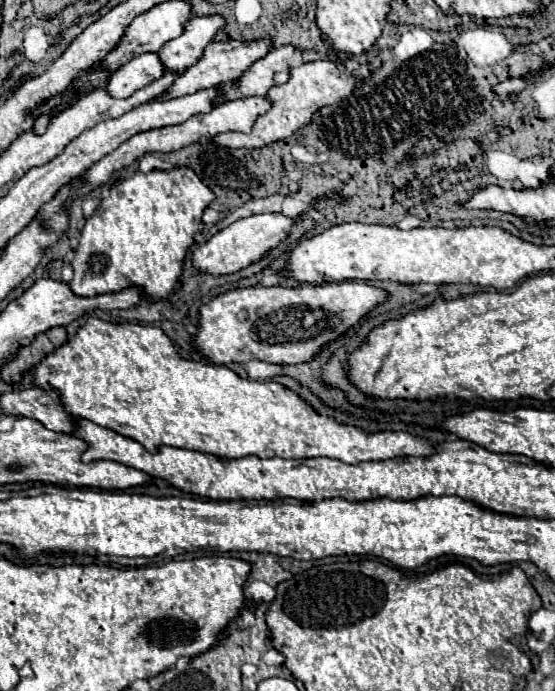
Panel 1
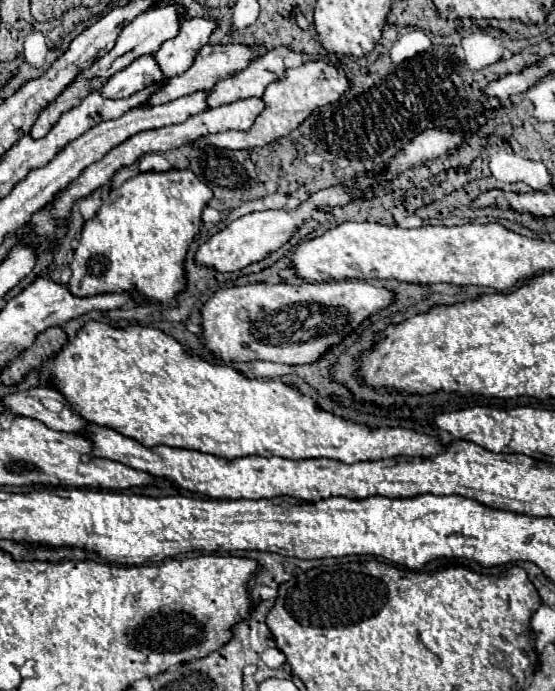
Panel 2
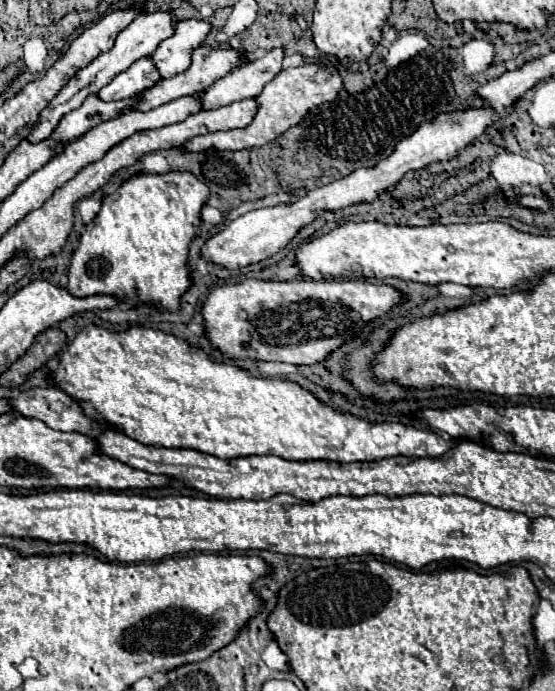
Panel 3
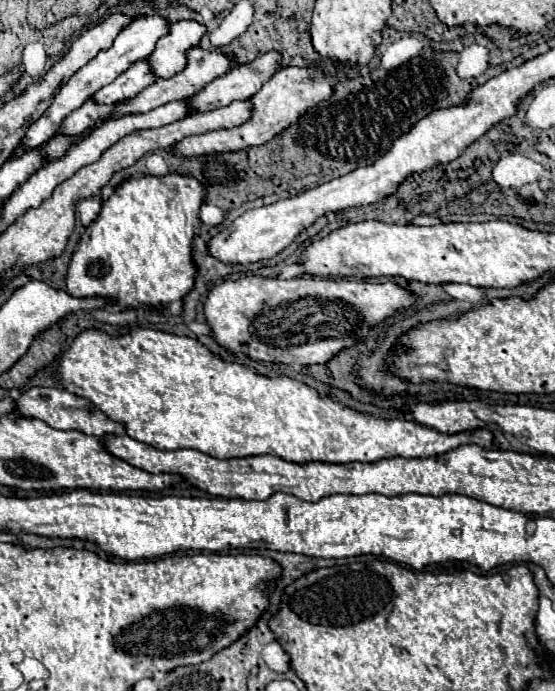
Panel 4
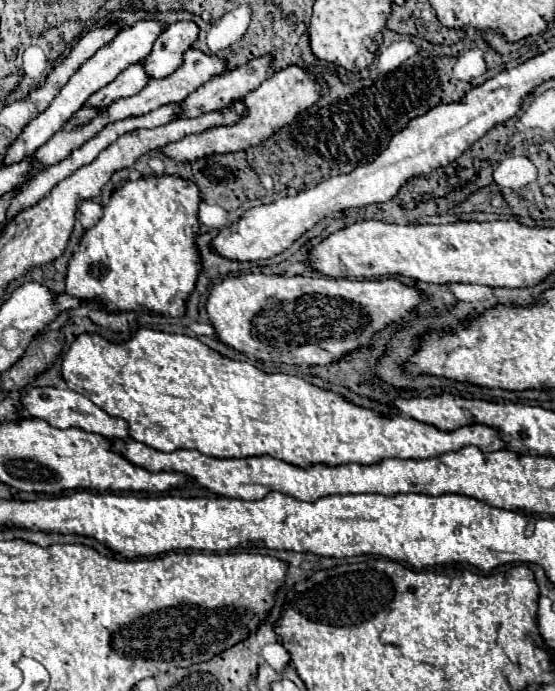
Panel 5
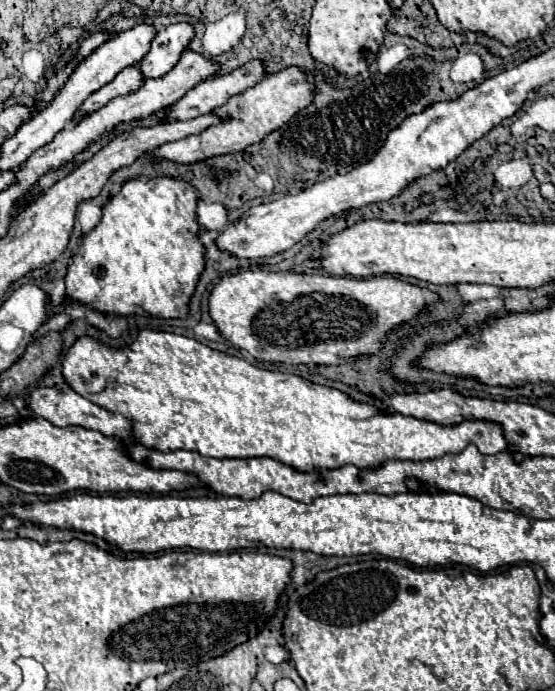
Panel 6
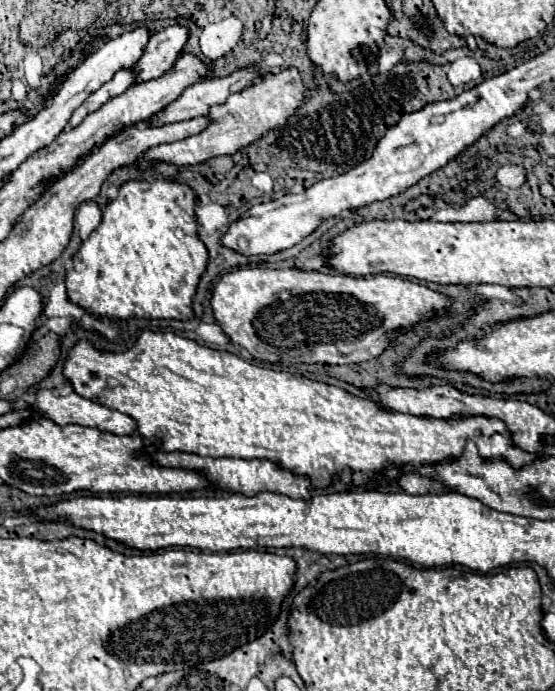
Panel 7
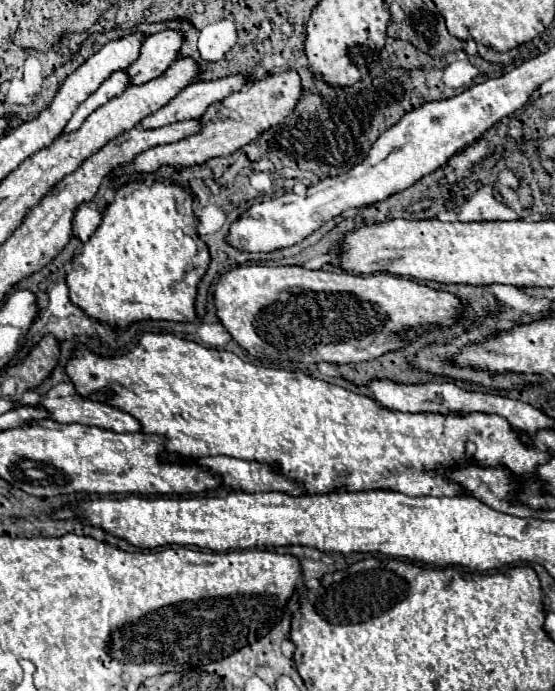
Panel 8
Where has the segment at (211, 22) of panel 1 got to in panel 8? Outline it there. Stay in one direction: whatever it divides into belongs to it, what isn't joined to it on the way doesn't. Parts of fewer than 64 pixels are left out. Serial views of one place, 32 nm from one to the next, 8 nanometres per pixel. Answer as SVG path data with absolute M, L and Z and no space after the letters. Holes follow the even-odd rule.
M164 30L148 36L140 48L138 60L126 70L130 74L132 84L142 84L162 76L162 72L166 72L166 68L170 68L170 64L178 58L182 42L182 30Z

